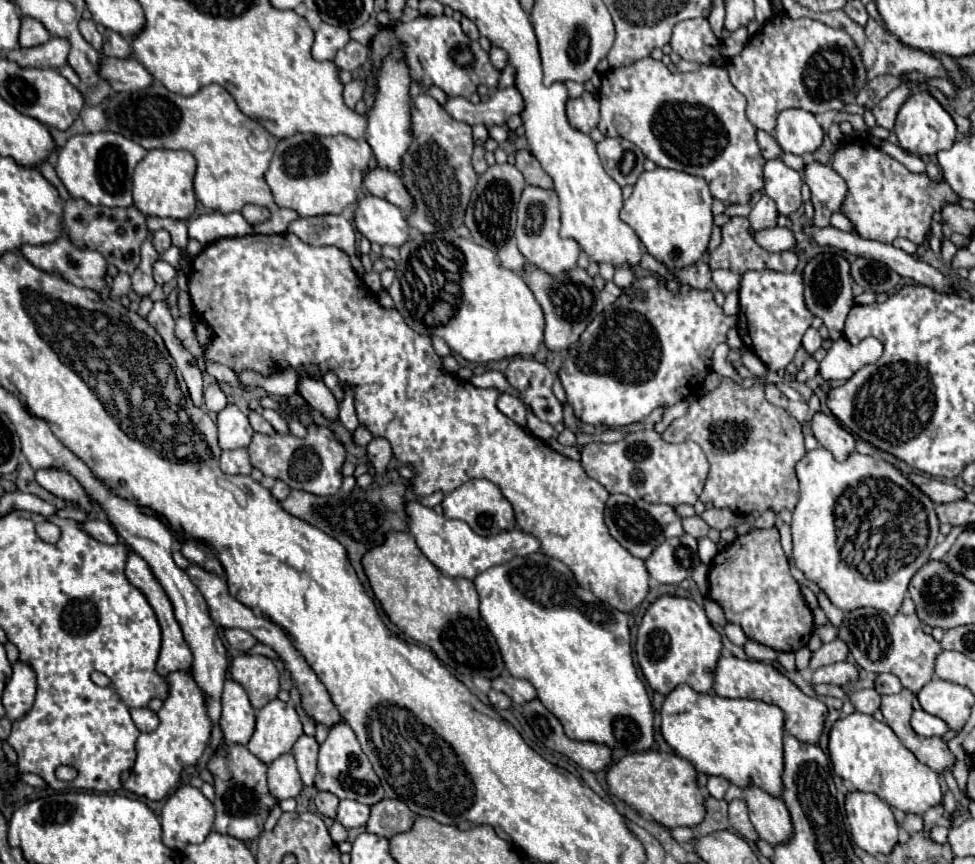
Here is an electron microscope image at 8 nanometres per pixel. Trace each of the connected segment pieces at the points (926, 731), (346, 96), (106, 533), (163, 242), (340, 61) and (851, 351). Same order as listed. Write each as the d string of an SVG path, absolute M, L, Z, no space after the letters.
M915 710L913 712L911 726L921 736L943 736L949 730L949 726L941 718L931 716L925 710Z
M351 80L349 84L343 86L343 100L349 108L355 108L355 104L361 100L363 96L363 90L365 90L365 84L363 82L357 82L357 80Z
M85 520L85 522L79 522L79 528L85 530L91 538L99 540L99 542L105 542L105 544L117 544L119 538L115 534L115 530L111 528L109 522L101 522L101 520Z
M157 230L157 232L153 232L153 238L151 238L151 242L153 242L155 250L157 250L159 254L163 254L163 252L165 252L165 250L171 246L169 232L167 232L167 230Z
M349 40L345 44L345 48L341 48L337 52L337 56L335 56L333 62L335 62L335 66L339 70L353 72L355 68L359 68L361 64L365 64L367 60L369 60L369 48L363 46L363 44L359 44L359 42L355 42L355 40Z
M839 338L821 360L819 374L823 380L847 380L865 364L877 362L881 352L883 346L877 338L865 338L857 346L849 344L845 338Z

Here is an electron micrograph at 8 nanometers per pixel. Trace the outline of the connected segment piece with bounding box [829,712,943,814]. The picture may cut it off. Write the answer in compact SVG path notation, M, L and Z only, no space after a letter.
M853 712L833 724L829 732L829 758L835 774L851 782L855 790L873 792L903 812L925 814L943 798L937 772L927 764L921 764L913 752L901 744L889 724L879 722L869 714Z

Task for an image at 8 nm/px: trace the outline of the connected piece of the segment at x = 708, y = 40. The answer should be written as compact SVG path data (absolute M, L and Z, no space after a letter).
M693 18L675 24L671 46L683 60L709 64L709 60L719 54L721 42L713 36L707 18Z

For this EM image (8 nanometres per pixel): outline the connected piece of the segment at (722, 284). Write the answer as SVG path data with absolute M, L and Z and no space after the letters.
M713 270L713 282L717 284L719 290L737 290L741 276L729 272L729 270Z

